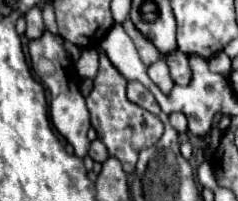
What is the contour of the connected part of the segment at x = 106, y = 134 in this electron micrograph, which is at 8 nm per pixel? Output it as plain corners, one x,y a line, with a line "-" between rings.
99,49
99,73
93,83
93,91
87,97
87,109
91,113
91,125
97,131
97,137
109,149
109,155
117,157
123,163
125,173
133,173
137,165
137,155
141,149
147,149
159,141
163,135
163,123
149,111
131,103
125,95
127,79
111,65
105,53

